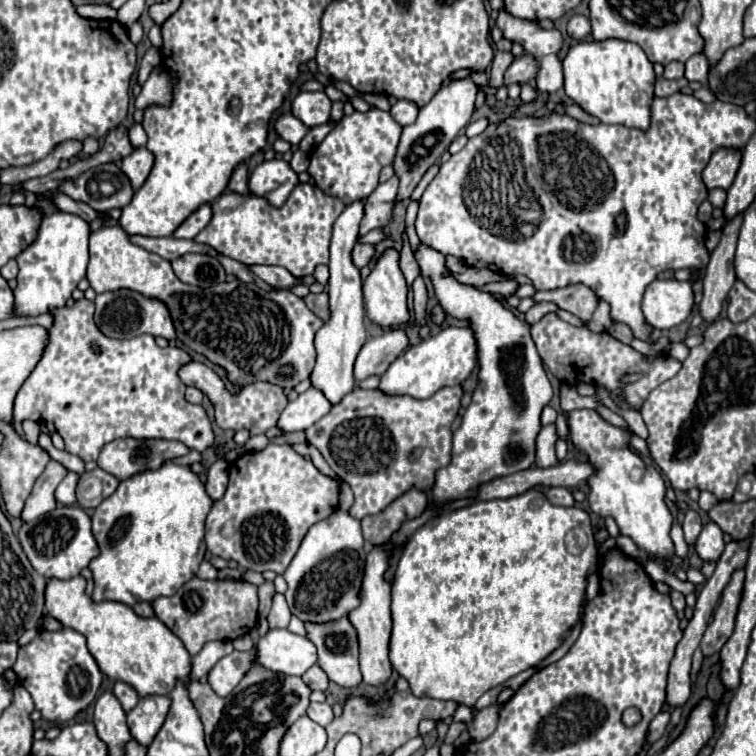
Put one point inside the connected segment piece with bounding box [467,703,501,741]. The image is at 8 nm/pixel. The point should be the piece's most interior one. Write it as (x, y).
(484, 724)

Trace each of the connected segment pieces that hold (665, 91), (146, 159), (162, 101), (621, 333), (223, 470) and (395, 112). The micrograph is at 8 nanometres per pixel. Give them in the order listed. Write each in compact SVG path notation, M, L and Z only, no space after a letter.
M659 77L657 83L655 83L655 97L669 97L673 93L677 93L681 87L687 85L687 79L675 79L675 81L669 81L669 79L663 79Z
M145 147L135 149L129 157L123 159L121 171L129 177L129 181L131 181L131 185L133 185L133 191L141 189L141 185L143 185L145 179L147 179L147 175L151 173L153 161L155 161L153 153L151 153L149 149L145 149Z
M155 67L145 85L141 87L141 93L135 99L135 107L143 111L149 105L169 105L171 91L173 91L171 77L161 67Z
M622 323L614 324L608 332L612 337L615 337L615 339L622 343L627 343L628 345L634 339L631 329Z
M215 461L209 469L207 469L207 481L205 481L205 491L207 495L217 501L223 497L225 489L227 489L227 463L225 461Z
M397 101L393 107L391 107L391 117L399 123L399 125L411 125L415 119L417 119L417 105L415 103L409 103L409 101Z

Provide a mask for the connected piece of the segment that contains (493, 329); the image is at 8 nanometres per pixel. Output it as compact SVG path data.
M419 243L415 259L421 267L421 275L429 277L435 289L435 299L447 315L469 321L473 335L477 337L477 361L479 361L479 383L473 391L471 405L463 413L461 427L453 433L453 457L451 463L437 471L435 487L429 495L429 507L421 517L405 521L401 531L393 535L391 545L399 545L419 529L433 515L441 513L449 501L471 497L477 485L495 477L505 477L535 463L535 437L541 429L541 409L551 401L553 389L543 369L543 361L535 349L529 333L529 325L519 321L491 293L479 291L473 285L459 283L453 273L445 267L445 255Z

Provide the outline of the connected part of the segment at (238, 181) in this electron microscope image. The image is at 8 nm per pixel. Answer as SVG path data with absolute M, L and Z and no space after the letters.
M241 163L233 175L231 175L231 181L229 181L229 189L233 193L241 193L241 195L247 195L249 189L247 189L247 165Z

